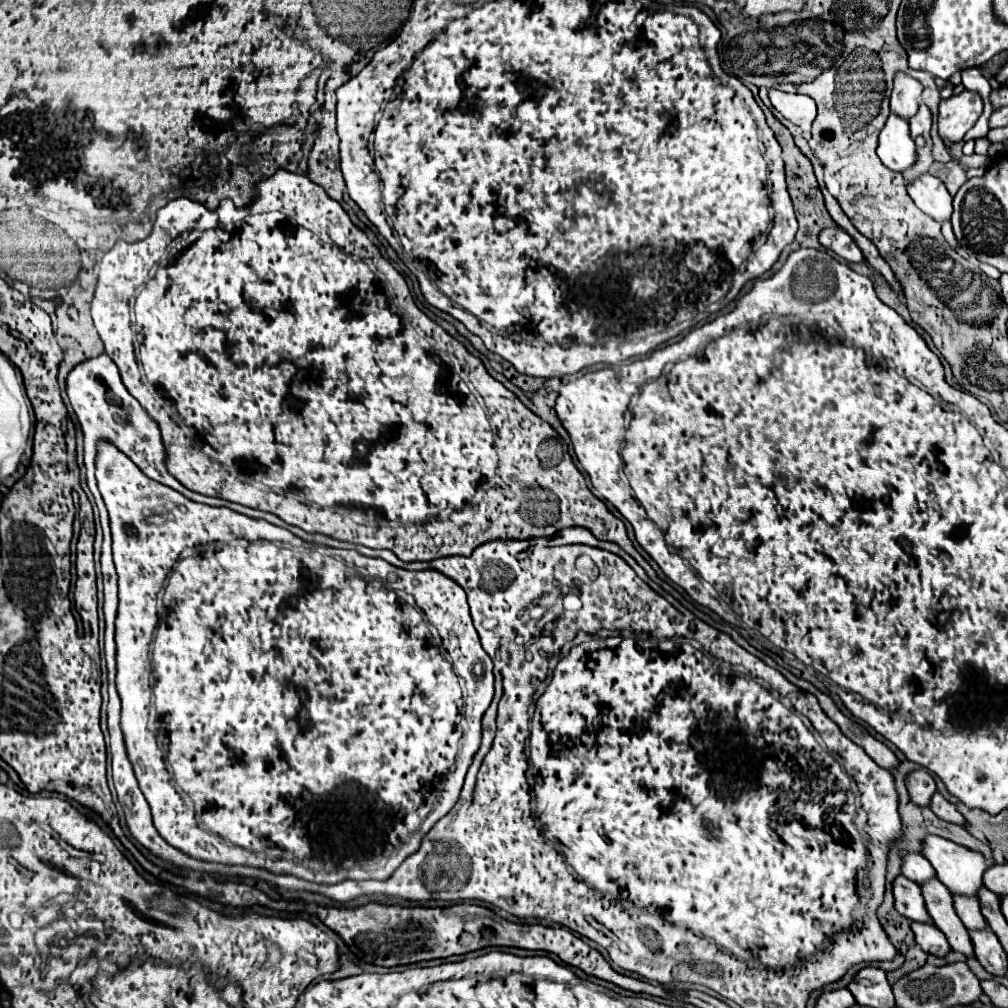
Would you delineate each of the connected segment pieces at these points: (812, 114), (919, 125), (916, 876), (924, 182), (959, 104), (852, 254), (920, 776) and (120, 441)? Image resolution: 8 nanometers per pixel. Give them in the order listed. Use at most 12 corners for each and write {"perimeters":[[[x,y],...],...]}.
{"perimeters":[[[769,91],[773,107],[791,123],[811,129],[815,101],[799,93]],[[919,105],[909,119],[913,139],[931,131],[931,111]],[[903,853],[903,875],[915,883],[935,879],[923,855]],[[923,175],[907,187],[935,221],[951,219],[953,197],[941,179]],[[977,91],[939,103],[939,135],[961,141],[983,113]],[[841,227],[823,229],[819,241],[849,263],[865,263]],[[927,771],[909,773],[905,783],[911,801],[929,807],[937,793]],[[101,353],[65,389],[83,437],[111,441],[147,477],[187,499],[249,517],[263,511],[203,497],[165,467],[159,427]]]}

